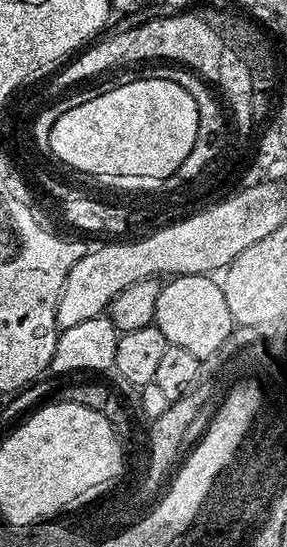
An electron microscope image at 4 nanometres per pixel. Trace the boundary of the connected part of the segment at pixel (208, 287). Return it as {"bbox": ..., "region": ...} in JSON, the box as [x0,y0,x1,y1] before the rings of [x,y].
{"bbox":[153,274,235,359],"region":[[[178,274],[166,282],[169,283],[161,286],[157,297],[153,322],[161,329],[169,345],[187,348],[191,356],[200,359],[219,352],[235,325],[220,281],[208,274]]]}

